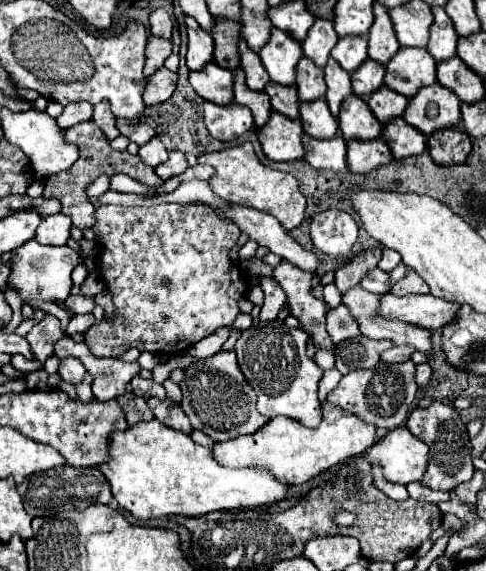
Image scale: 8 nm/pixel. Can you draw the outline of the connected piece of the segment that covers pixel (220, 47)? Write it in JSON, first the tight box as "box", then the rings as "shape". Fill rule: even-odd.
{"box":[211,18,241,70],"shape":[[[215,18],[215,26],[211,28],[211,36],[215,40],[215,52],[213,52],[213,62],[221,68],[235,70],[239,68],[239,30],[241,24],[233,22],[229,18]]]}

